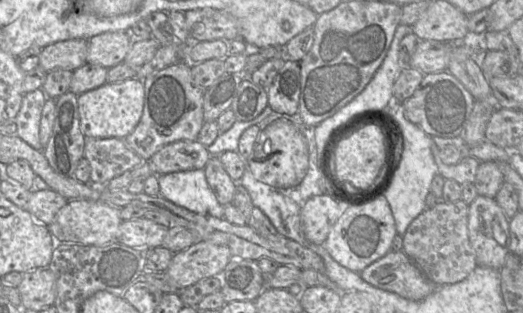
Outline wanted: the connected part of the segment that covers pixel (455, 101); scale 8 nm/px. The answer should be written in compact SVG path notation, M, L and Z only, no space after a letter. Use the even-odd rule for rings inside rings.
M449 71L425 74L413 95L403 104L407 120L430 137L455 138L463 133L474 105L474 97Z

